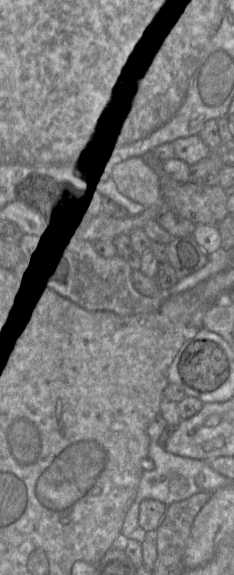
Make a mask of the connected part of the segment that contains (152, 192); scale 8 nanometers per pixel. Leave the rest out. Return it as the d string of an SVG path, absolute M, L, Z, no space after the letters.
M143 158L118 165L113 172L113 182L123 196L145 208L163 206L159 177Z

